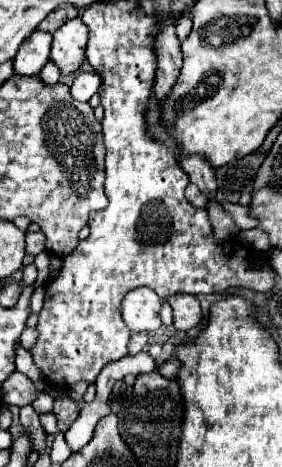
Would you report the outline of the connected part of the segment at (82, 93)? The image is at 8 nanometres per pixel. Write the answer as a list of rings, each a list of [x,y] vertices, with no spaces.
[[[83,72],[83,74],[79,74],[73,80],[73,84],[71,84],[71,96],[75,100],[87,102],[99,90],[99,86],[101,86],[99,74],[95,74],[95,72]]]

